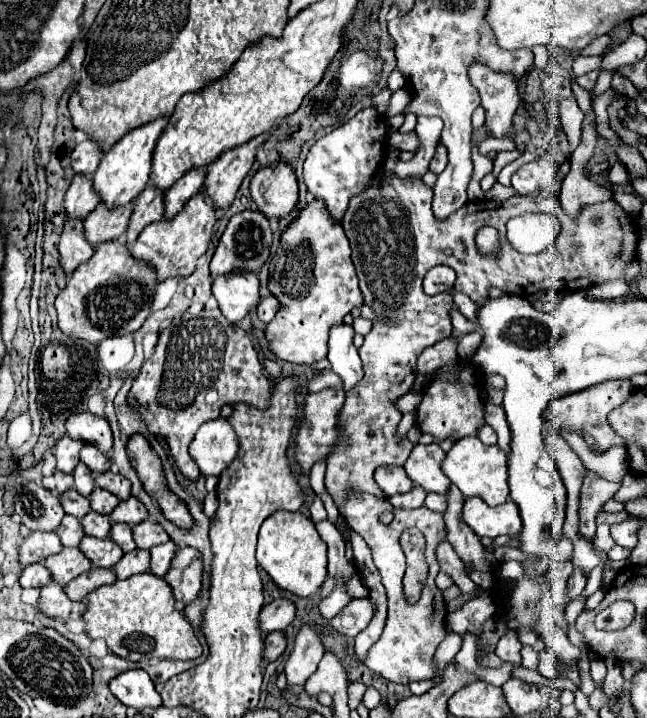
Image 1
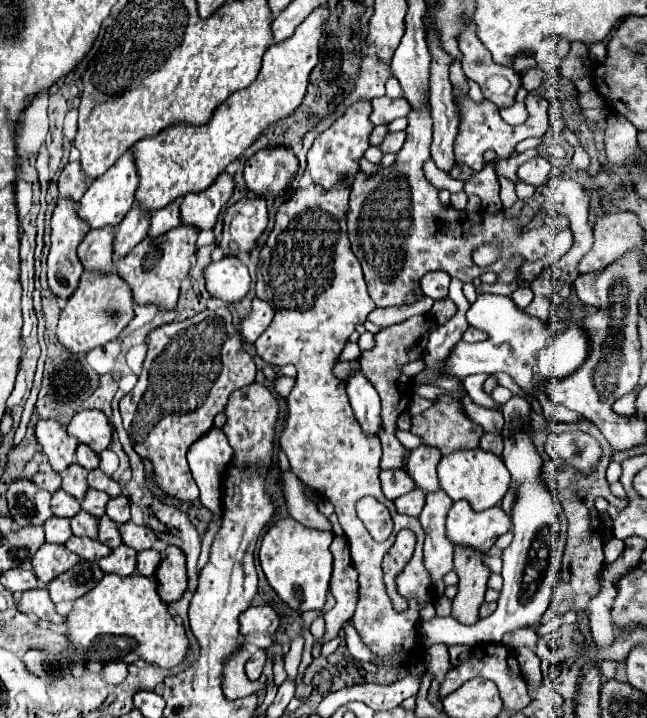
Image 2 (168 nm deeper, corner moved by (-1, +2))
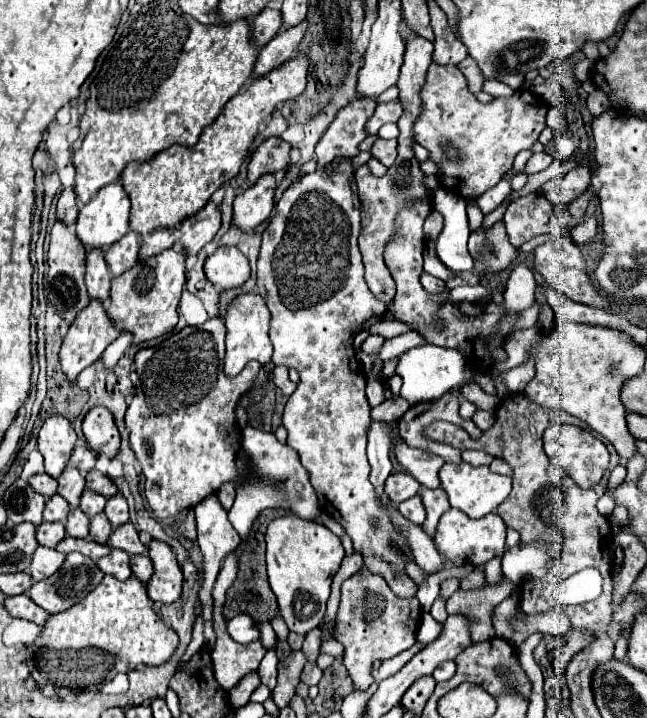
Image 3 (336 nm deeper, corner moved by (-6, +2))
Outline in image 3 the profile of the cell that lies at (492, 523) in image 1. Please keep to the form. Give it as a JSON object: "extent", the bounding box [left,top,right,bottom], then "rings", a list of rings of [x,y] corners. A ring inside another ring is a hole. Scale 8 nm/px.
{"extent":[433,508,505,566],"rings":[[[451,508],[441,516],[433,542],[439,550],[439,554],[455,566],[463,566],[463,564],[483,566],[491,558],[503,554],[503,550],[505,550],[505,522],[501,520],[499,514],[487,514],[481,520],[471,520],[461,510]]]}

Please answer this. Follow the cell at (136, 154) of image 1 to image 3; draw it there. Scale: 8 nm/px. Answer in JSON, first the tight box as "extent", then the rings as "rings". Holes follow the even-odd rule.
{"extent":[75,182,129,250],"rings":[[[113,182],[103,186],[89,204],[81,206],[79,210],[79,218],[75,224],[77,230],[77,238],[81,240],[81,244],[85,246],[85,250],[93,250],[93,248],[109,248],[111,244],[115,244],[117,240],[121,240],[127,232],[129,232],[129,198],[127,192],[123,190],[121,182]]]}

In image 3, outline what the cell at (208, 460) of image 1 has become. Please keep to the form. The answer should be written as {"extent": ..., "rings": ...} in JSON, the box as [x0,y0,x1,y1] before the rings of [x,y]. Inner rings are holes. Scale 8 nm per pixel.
{"extent":[195,496,241,650],"rings":[[[209,496],[205,498],[203,502],[199,502],[195,508],[195,518],[197,518],[197,544],[201,548],[201,554],[203,554],[203,576],[201,576],[201,588],[199,588],[199,602],[203,606],[203,636],[205,636],[205,650],[213,650],[213,642],[217,640],[215,638],[215,630],[213,630],[213,618],[211,618],[211,610],[213,610],[213,598],[211,598],[211,588],[215,584],[215,578],[219,574],[219,568],[221,568],[221,562],[225,558],[225,554],[233,552],[239,544],[241,544],[241,538],[239,534],[233,530],[233,526],[229,524],[229,518],[227,518],[227,512],[223,510],[223,506],[219,504],[217,496]]]}

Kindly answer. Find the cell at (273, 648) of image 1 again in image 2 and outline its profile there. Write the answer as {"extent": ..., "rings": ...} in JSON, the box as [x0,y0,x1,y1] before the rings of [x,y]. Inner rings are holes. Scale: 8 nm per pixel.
{"extent":[246,648,266,680],"rings":[[[258,648],[258,650],[250,656],[250,660],[246,662],[246,676],[248,676],[250,680],[258,680],[260,674],[262,674],[264,664],[266,664],[266,648]]]}

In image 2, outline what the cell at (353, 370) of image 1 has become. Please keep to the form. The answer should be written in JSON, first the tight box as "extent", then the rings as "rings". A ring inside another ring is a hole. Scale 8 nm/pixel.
{"extent":[346,370,380,434],"rings":[[[352,370],[346,380],[348,398],[352,404],[352,410],[368,434],[378,434],[380,430],[380,398],[372,382],[364,378],[362,370]]]}

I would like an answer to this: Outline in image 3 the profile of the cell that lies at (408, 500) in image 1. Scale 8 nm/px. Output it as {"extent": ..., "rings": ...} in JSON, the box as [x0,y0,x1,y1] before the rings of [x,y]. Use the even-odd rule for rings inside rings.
{"extent":[397,496,425,524],"rings":[[[413,496],[413,498],[405,500],[405,502],[401,502],[397,508],[405,518],[409,518],[409,520],[413,520],[417,524],[425,522],[425,506],[421,502],[421,496]]]}

